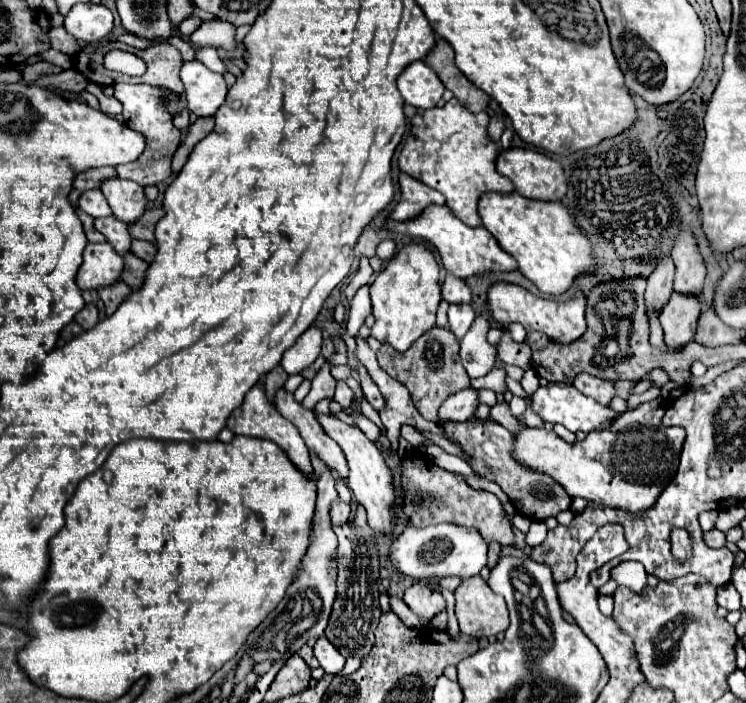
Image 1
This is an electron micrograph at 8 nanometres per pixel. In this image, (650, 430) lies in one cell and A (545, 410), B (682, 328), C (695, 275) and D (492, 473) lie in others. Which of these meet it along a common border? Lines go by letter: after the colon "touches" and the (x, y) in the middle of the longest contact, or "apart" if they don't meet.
A: touches (602, 428)
B: apart
C: apart
D: touches (538, 470)

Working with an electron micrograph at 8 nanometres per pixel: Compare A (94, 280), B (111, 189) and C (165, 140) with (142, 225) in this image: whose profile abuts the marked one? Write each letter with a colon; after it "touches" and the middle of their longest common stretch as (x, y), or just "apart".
A: apart
B: touches (138, 217)
C: apart

